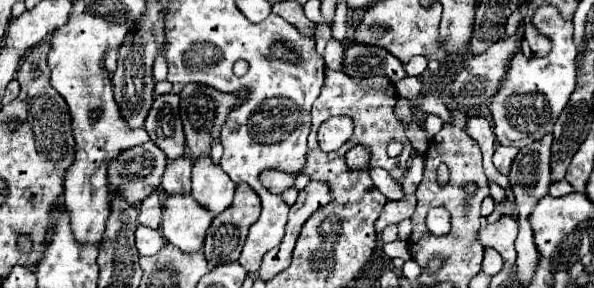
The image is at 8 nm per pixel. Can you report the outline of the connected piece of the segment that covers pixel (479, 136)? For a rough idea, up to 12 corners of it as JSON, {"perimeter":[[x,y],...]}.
{"perimeter":[[468,118],[466,132],[482,150],[486,176],[513,198],[510,182],[492,163],[494,134],[486,118]]}

